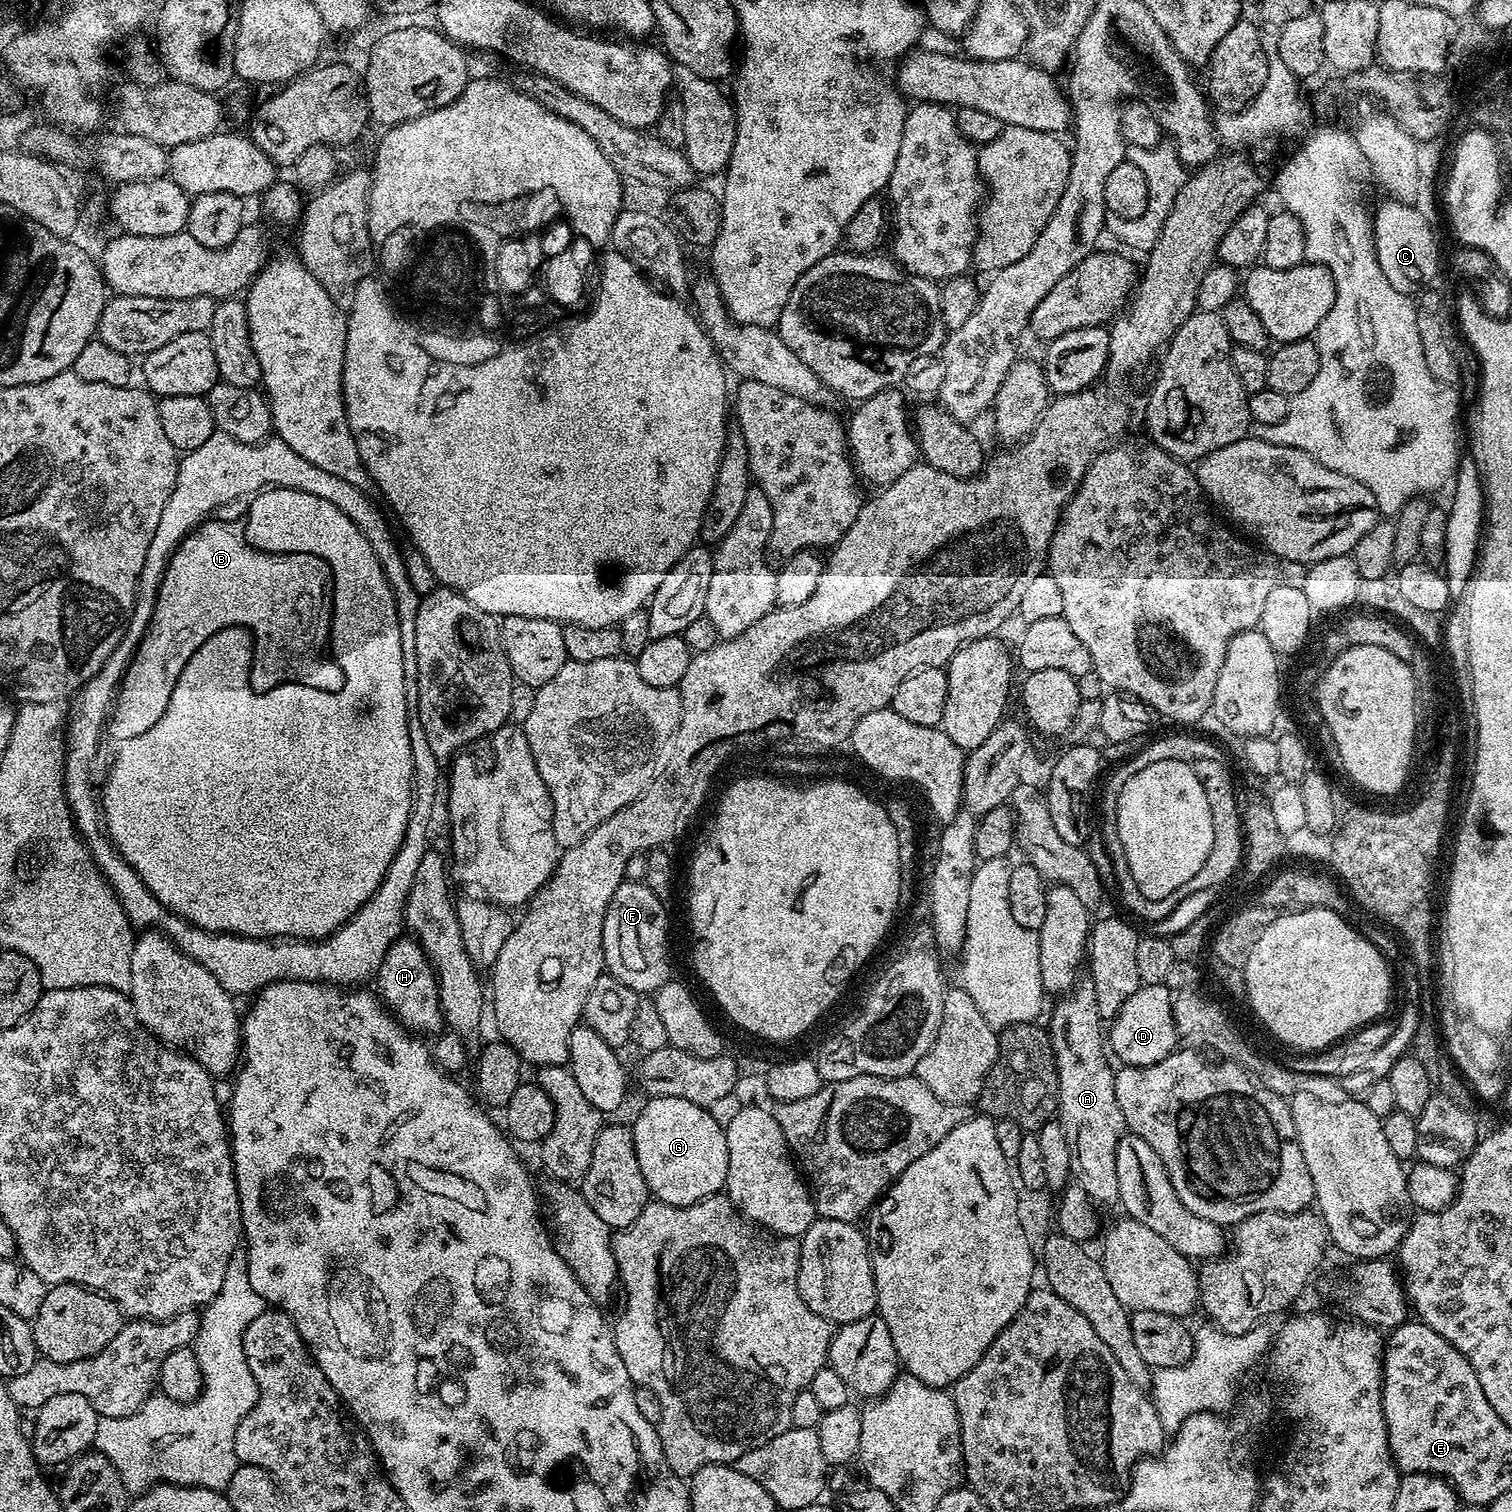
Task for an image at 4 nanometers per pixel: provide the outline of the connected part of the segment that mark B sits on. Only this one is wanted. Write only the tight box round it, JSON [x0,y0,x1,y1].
[106,518,344,742]

